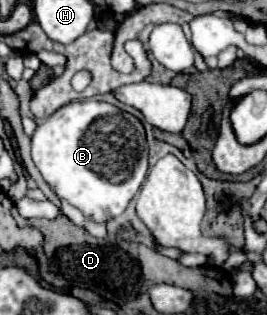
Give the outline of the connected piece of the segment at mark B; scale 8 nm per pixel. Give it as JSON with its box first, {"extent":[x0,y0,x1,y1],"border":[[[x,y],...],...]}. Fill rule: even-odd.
{"extent":[32,100,148,224],"border":[[[78,100],[58,108],[52,116],[40,122],[32,136],[32,160],[58,198],[68,200],[82,210],[84,216],[104,224],[108,218],[120,216],[140,190],[148,170],[148,144],[144,126],[136,116],[104,100]]]}

